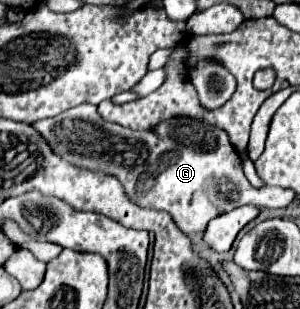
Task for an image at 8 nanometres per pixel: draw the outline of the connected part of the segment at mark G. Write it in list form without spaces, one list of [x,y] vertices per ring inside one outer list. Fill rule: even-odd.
[[[84,103],[56,117],[36,121],[34,127],[48,139],[54,151],[60,151],[64,159],[80,163],[86,169],[104,171],[118,177],[130,201],[136,201],[142,207],[168,211],[184,233],[204,233],[210,219],[228,213],[240,205],[260,205],[260,189],[254,189],[248,183],[242,169],[242,159],[230,145],[226,131],[210,125],[200,117],[172,117],[158,123],[156,129],[132,131],[122,125],[104,121],[94,105]]]

